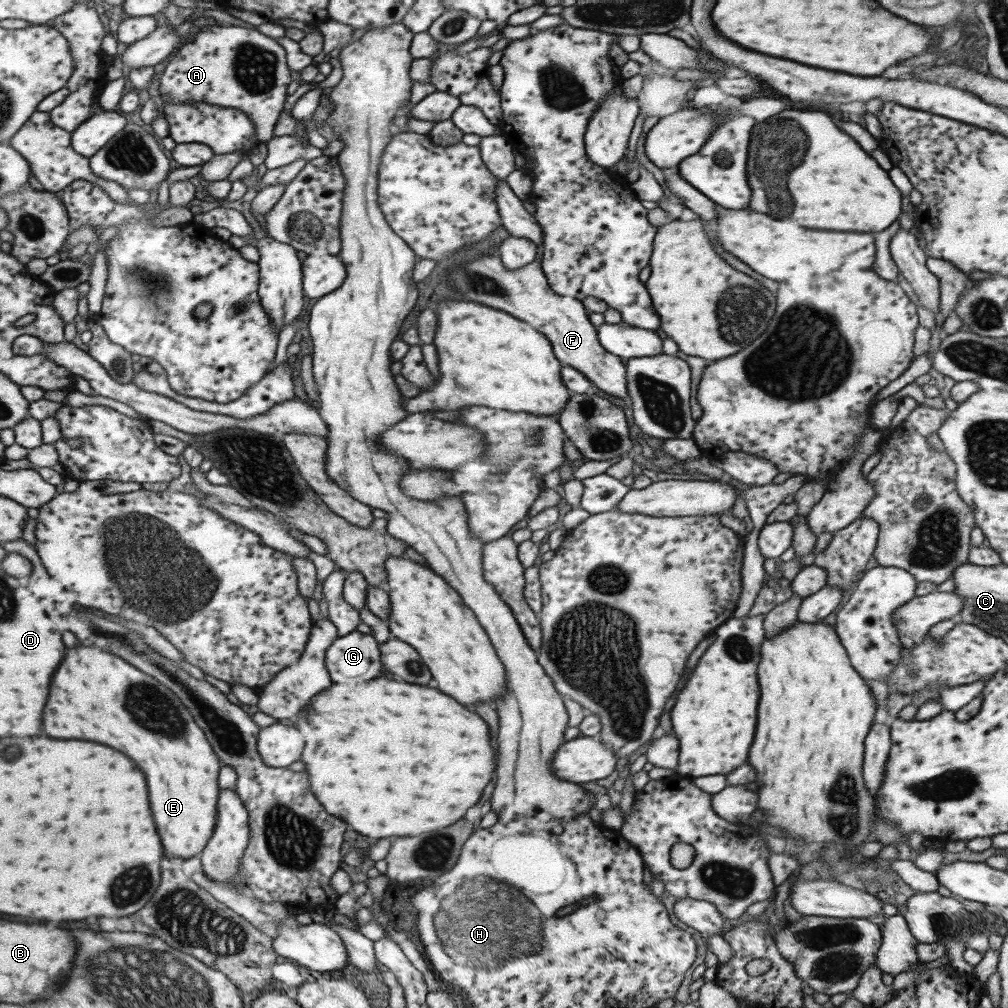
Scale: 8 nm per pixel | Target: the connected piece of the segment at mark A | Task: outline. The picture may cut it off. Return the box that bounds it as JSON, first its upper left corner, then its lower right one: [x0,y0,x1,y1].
[159,23,291,143]

